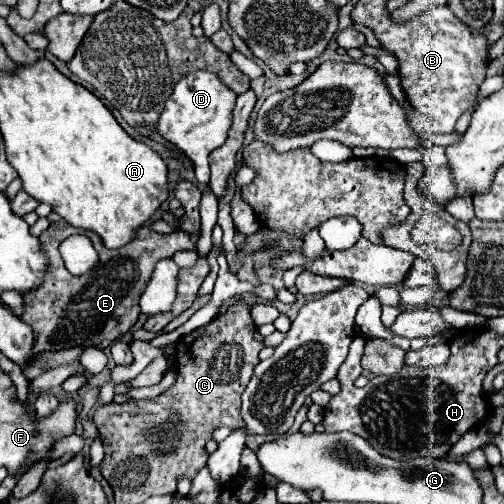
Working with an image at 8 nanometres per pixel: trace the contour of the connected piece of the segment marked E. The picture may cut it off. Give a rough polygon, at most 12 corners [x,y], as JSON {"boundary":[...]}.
{"boundary":[[189,232],[109,250],[67,272],[51,244],[43,286],[27,292],[33,352],[105,350],[137,322],[159,260],[195,250]]}

